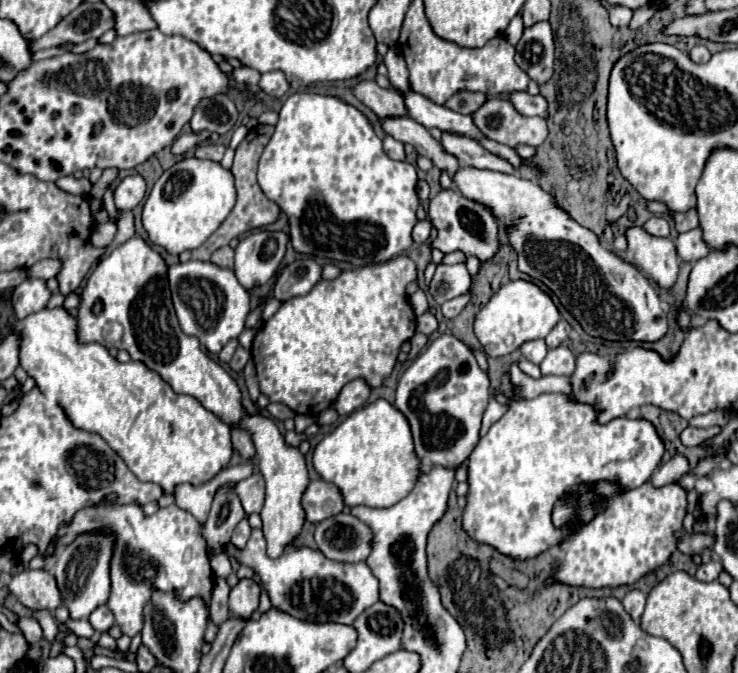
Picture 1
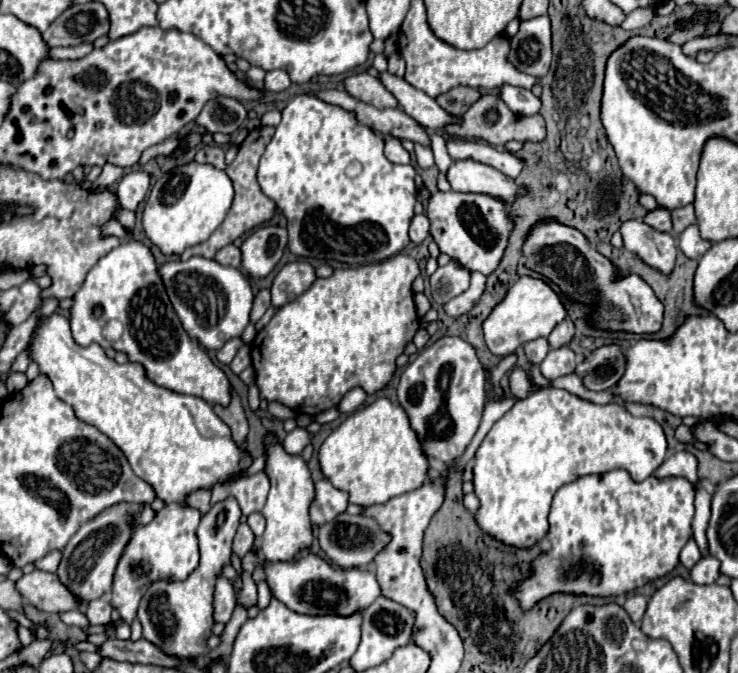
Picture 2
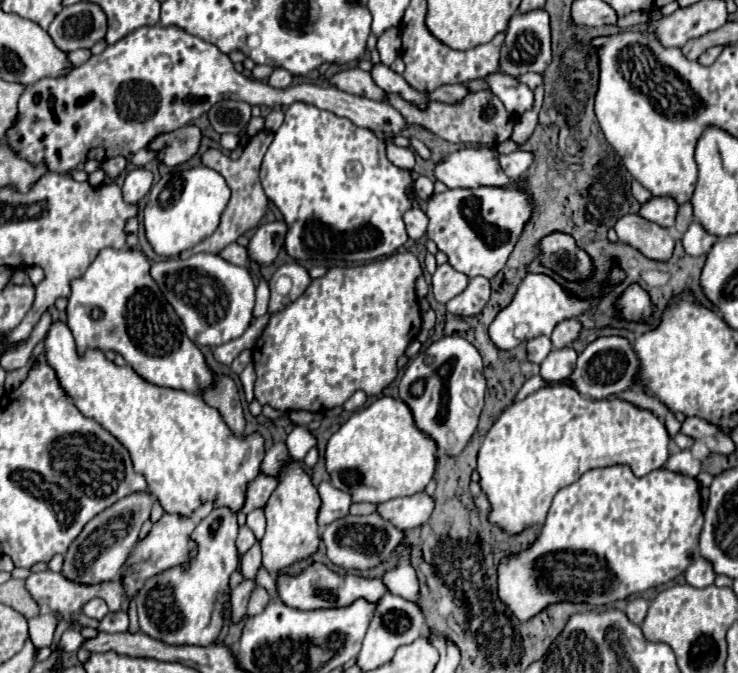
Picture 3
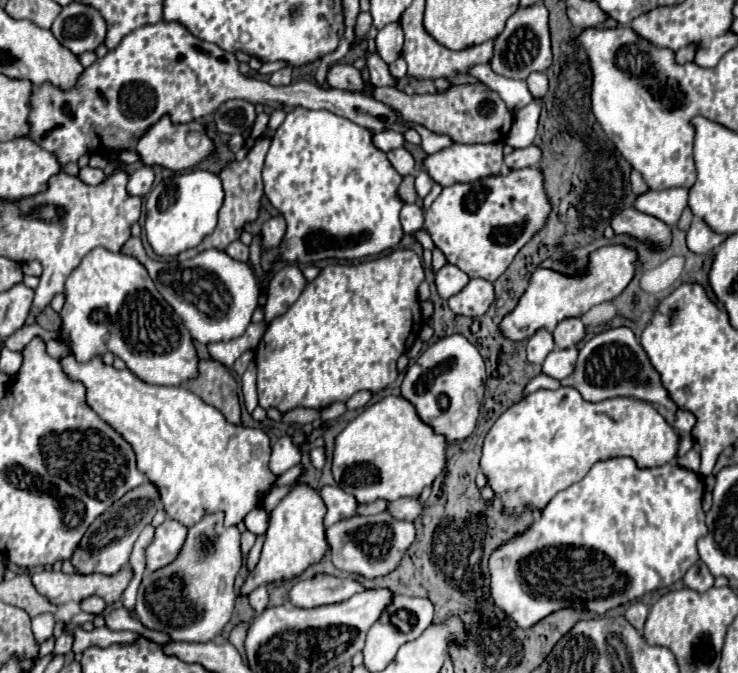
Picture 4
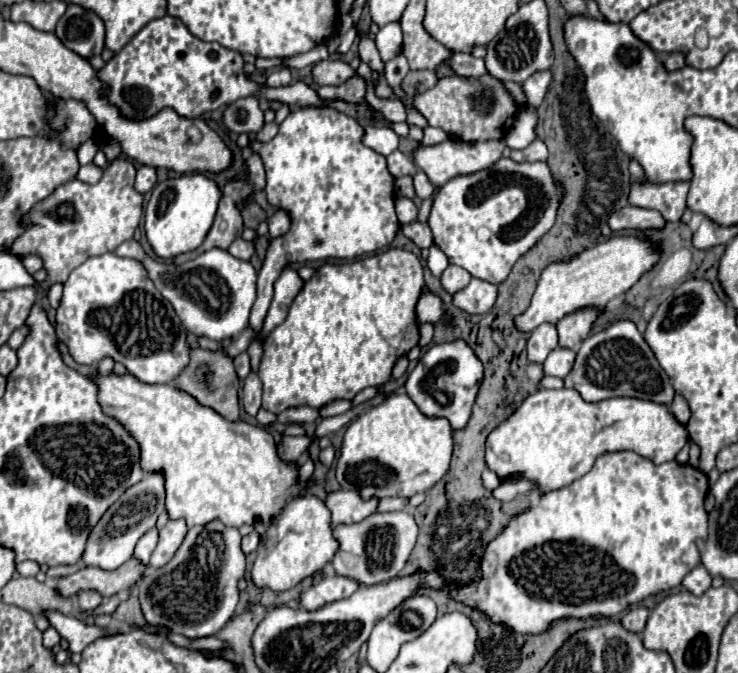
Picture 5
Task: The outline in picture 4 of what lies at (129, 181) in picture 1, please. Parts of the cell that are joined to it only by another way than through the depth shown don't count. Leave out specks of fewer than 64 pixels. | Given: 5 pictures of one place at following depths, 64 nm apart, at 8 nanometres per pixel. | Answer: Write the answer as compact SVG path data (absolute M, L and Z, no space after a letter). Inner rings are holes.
M140 166L130 174L128 192L134 196L146 196L152 190L154 184L154 172L150 166Z

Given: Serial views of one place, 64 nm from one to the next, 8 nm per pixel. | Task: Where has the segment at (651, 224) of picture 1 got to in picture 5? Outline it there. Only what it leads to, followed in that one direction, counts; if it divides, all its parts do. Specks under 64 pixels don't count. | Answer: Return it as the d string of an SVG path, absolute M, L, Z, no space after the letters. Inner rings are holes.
M640 180L632 182L628 202L632 206L642 206L642 208L654 208L658 210L664 220L676 222L682 218L682 212L686 208L686 194L688 194L690 182L650 182Z

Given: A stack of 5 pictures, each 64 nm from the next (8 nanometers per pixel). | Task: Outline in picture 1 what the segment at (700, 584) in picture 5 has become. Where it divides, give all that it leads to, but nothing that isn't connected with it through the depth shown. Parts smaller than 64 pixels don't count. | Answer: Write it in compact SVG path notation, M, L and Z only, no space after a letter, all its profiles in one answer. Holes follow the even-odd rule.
M712 558L710 562L704 562L704 564L698 566L698 570L696 570L696 580L700 580L700 582L714 582L720 572L722 572L720 560Z

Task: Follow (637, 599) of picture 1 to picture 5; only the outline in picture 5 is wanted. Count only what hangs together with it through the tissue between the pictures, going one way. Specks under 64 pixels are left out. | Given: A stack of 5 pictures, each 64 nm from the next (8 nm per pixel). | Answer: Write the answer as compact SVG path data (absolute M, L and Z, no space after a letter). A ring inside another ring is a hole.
M632 608L630 612L626 612L622 616L622 626L634 634L642 634L642 630L646 628L646 620L648 620L648 610L644 608Z

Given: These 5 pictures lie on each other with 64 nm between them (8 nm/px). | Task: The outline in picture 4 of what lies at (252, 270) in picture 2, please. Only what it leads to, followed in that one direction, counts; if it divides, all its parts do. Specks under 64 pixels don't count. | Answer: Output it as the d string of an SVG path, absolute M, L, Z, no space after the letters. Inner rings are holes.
M282 216L270 218L270 220L262 226L262 234L264 234L262 244L268 246L268 248L276 248L278 242L282 240L284 232L286 232L286 222L284 222L284 218L282 218Z

